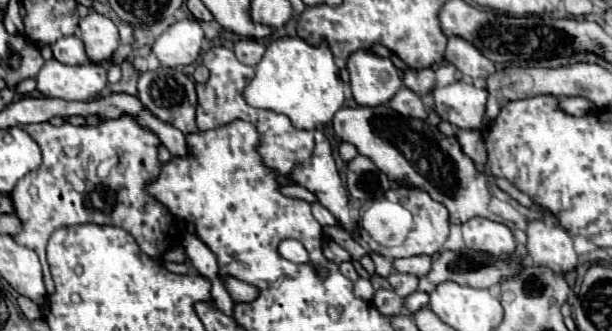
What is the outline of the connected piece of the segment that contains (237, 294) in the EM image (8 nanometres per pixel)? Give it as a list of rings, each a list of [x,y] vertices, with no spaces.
[[[222,275],[222,283],[224,283],[224,287],[228,289],[228,293],[230,293],[230,297],[232,297],[234,301],[246,303],[246,301],[254,301],[256,295],[258,295],[258,289],[256,289],[256,287],[250,287],[250,285],[244,283],[244,281],[236,281],[236,277]]]

